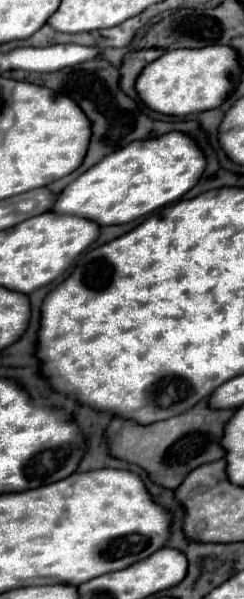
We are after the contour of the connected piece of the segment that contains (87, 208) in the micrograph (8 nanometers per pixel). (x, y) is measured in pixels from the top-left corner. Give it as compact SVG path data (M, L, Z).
M167 132L157 138L137 140L105 156L95 168L83 172L59 196L53 212L95 220L101 226L127 224L157 208L181 200L201 178L207 158L197 140L187 132Z

